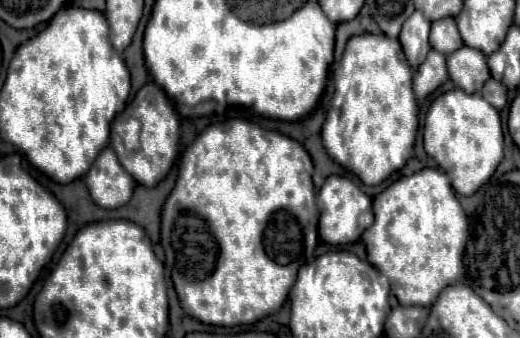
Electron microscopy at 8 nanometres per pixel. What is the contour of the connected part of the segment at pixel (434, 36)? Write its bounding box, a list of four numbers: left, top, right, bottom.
[430,17,464,55]

